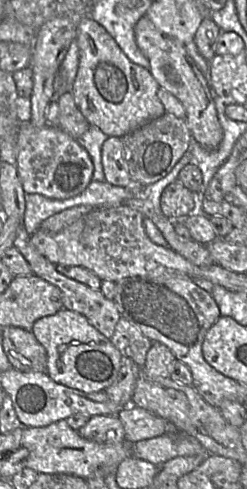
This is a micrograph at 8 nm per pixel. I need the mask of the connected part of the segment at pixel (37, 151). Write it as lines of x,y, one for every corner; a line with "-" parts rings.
30,121
21,123
17,154
18,174
26,194
64,200
81,194
92,181
94,166
87,150
54,125
36,128

